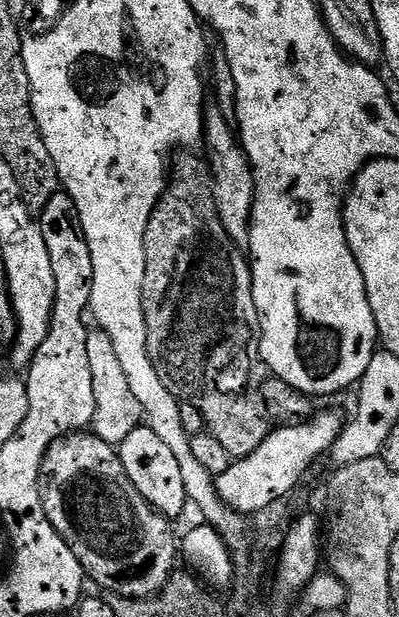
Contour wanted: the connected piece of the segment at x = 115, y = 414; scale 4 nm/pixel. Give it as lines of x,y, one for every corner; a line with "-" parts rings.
99,328
89,329
88,339
86,340
86,353
90,356
90,380
94,380
94,416
92,417
91,429
106,444
119,447
120,443
130,436
142,424
144,409
138,404
138,396
130,392
130,384
126,380
126,372
122,372
122,363
118,361
118,352
114,352
114,344
110,336

